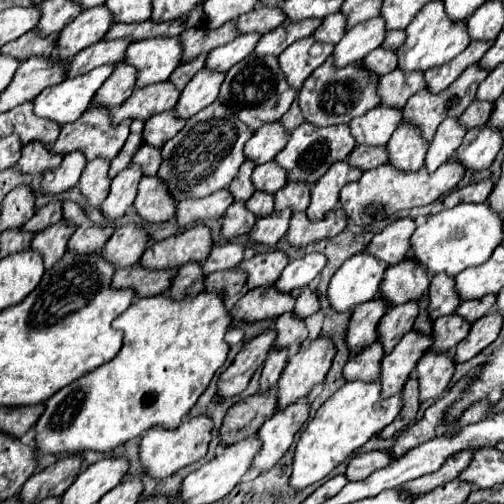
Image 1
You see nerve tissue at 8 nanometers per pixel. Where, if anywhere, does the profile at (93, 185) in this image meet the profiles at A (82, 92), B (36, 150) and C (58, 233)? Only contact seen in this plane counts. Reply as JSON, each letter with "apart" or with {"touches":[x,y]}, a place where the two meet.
{"A":"apart","B":"apart","C":"apart"}

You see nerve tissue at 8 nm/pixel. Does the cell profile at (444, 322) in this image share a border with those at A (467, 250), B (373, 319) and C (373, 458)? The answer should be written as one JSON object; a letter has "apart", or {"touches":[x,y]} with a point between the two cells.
{"A":"apart","B":"apart","C":"apart"}

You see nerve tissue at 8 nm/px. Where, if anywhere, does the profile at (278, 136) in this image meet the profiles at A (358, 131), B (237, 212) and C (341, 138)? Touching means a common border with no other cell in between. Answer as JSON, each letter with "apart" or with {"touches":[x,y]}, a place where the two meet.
{"A":"apart","B":"apart","C":{"touches":[283,147]}}

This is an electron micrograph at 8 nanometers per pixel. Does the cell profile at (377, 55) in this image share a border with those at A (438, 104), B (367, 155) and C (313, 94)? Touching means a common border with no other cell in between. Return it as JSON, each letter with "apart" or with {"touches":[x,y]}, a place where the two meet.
{"A":"apart","B":"apart","C":{"touches":[369,69]}}

